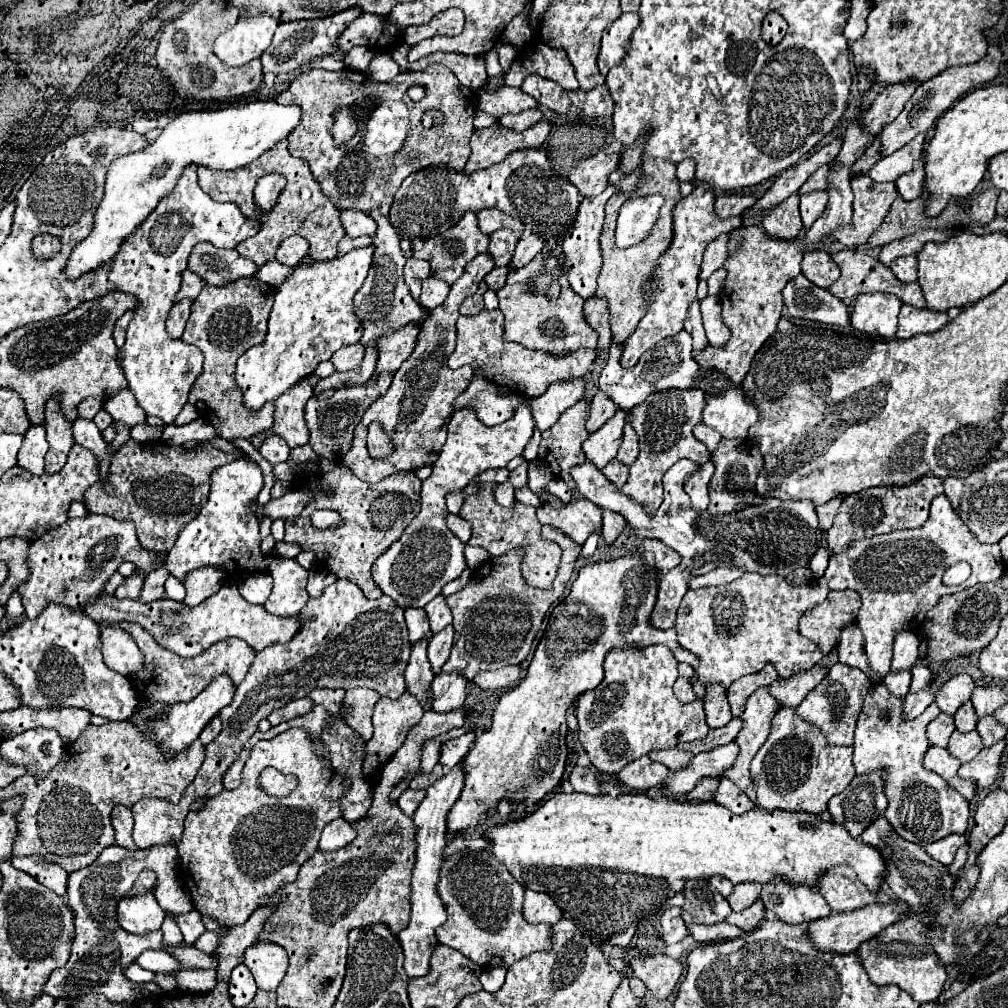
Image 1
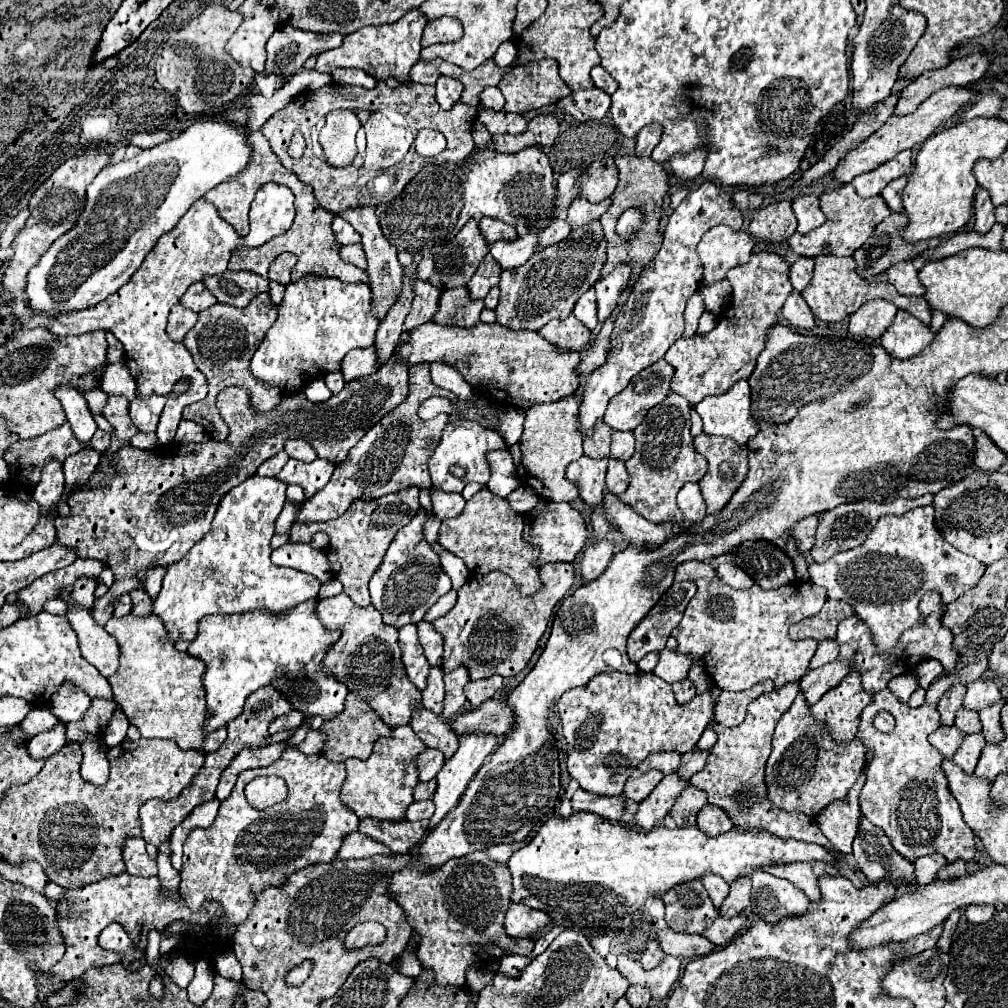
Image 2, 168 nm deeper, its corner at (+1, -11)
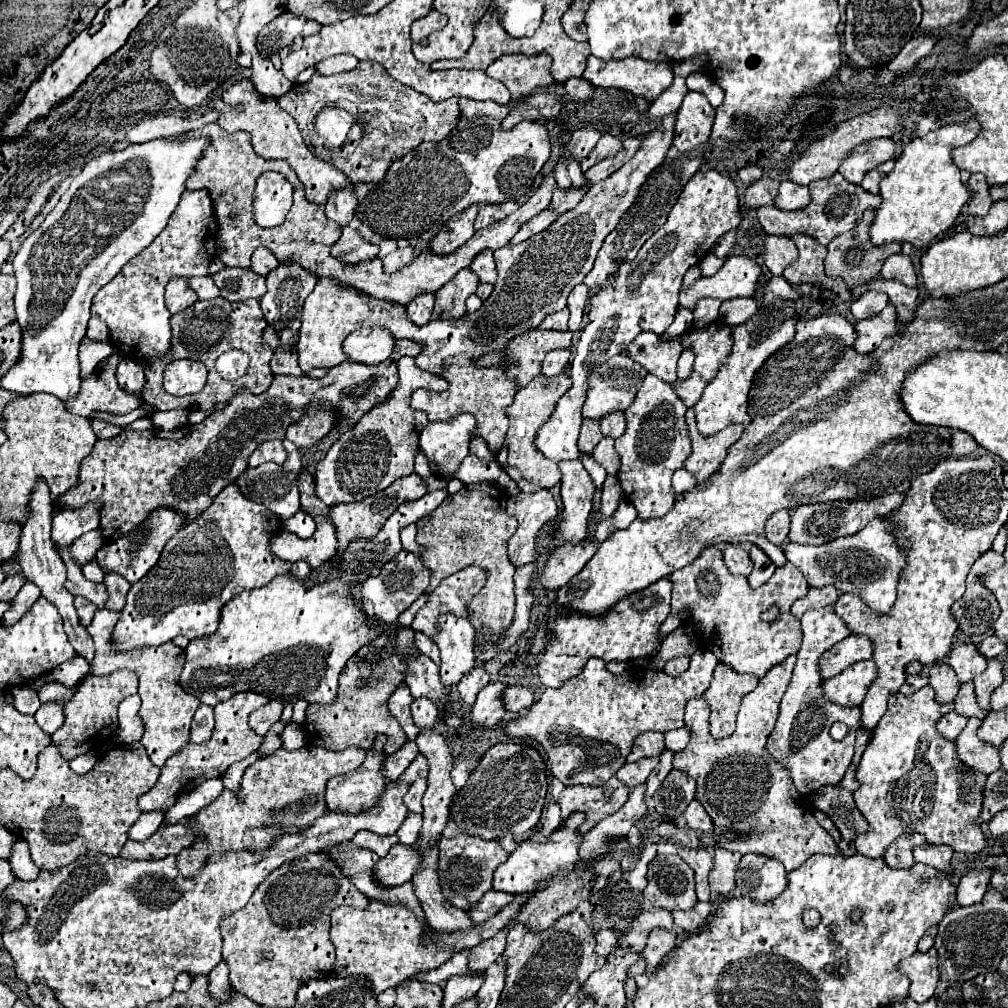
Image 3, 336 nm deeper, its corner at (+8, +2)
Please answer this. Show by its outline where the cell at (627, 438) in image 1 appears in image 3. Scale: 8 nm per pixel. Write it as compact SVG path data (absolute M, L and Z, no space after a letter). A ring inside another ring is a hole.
M609 414L601 418L601 434L609 438L619 438L625 432L625 416L623 414Z

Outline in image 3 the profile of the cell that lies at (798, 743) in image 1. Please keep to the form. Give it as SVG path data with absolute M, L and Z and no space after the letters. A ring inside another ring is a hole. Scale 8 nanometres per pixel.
M821 608L821 610L809 610L801 618L801 630L803 630L803 644L797 652L797 664L793 670L793 678L787 686L787 692L783 694L779 716L775 730L767 738L767 752L777 758L775 762L783 764L789 770L789 776L799 790L803 798L809 798L823 786L835 786L845 770L851 764L853 756L853 744L855 744L855 732L861 722L861 710L855 708L843 708L833 706L821 698L821 678L819 678L819 656L829 650L833 644L841 642L845 636L849 636L849 630L845 624L841 624L841 618L833 612L833 608ZM833 722L843 722L849 726L847 736L841 742L835 742L829 736L829 728Z

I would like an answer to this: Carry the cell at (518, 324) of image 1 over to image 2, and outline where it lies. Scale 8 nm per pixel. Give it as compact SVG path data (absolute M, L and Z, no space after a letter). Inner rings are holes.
M574 315L566 319L550 321L540 329L540 335L556 347L572 349L572 351L582 351L592 339L592 333Z

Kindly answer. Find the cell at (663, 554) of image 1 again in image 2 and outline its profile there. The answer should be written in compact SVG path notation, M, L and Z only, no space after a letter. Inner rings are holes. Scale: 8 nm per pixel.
M688 561L678 565L674 580L694 579L698 591L688 603L682 621L670 633L678 641L678 649L660 651L660 661L652 669L666 683L676 683L688 675L692 659L700 659L720 689L744 691L762 679L770 679L776 687L798 681L808 671L808 663L816 651L814 639L792 641L788 627L820 613L826 591L810 581L792 581L774 591L764 591L754 585L746 591L722 585L714 567L702 561Z

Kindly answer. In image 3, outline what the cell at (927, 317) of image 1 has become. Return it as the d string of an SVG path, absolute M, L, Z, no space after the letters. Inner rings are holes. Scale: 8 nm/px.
M887 304L883 312L861 320L855 324L857 330L857 342L855 342L855 350L859 354L869 354L873 350L879 348L879 344L889 338L889 336L897 336L899 332L899 316L897 316L897 308L893 304Z

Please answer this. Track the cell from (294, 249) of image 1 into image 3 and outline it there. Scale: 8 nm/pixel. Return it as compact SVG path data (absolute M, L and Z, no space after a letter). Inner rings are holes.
M257 248L255 252L253 252L253 262L251 262L251 268L257 272L257 274L261 274L261 276L267 276L273 268L277 268L279 266L279 260L271 254L271 250L267 250L267 248Z

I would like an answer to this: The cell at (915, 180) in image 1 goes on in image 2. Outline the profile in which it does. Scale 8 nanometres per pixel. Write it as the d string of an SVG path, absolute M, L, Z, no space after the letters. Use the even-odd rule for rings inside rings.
M900 177L900 179L894 179L892 183L888 183L884 187L884 191L880 193L880 197L888 203L888 207L896 213L902 213L902 201L900 201L900 191L906 187L906 177Z

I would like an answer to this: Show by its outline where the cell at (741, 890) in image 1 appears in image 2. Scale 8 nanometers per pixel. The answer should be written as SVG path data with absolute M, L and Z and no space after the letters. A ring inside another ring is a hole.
M750 877L736 879L736 883L730 883L730 893L720 907L720 915L724 917L740 915L750 905L750 891L752 891Z

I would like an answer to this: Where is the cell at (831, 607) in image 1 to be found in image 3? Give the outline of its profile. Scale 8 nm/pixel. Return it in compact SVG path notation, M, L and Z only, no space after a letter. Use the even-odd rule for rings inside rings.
M835 586L811 588L809 592L811 592L811 594L807 594L805 598L797 600L797 602L791 606L791 614L793 614L795 618L801 618L807 610L813 610L813 608L835 606L835 602L837 602L837 598L839 598L839 592L835 590Z

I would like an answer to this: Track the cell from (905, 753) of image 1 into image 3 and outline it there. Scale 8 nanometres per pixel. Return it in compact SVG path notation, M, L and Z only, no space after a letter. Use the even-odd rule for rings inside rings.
M925 686L913 692L911 696L903 696L901 692L889 696L887 712L877 722L871 742L867 744L855 774L855 780L861 786L853 792L853 798L857 802L857 808L869 820L869 832L855 842L859 854L869 858L883 858L891 842L895 842L903 834L913 834L913 832L923 834L929 844L947 844L955 852L979 854L985 848L985 836L979 824L979 814L983 806L981 802L977 802L977 798L969 802L969 800L961 800L961 796L957 794L957 766L961 766L961 760L957 758L955 744L939 736L939 732L935 730L937 720L951 710L953 704L935 702L935 694L931 696L931 686Z

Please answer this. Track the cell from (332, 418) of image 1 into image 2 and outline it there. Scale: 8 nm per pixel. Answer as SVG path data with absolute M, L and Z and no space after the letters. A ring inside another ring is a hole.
M392 355L374 375L344 383L344 389L338 395L332 395L324 403L312 403L306 399L304 391L298 391L296 395L282 395L282 401L270 413L254 413L248 389L244 387L224 389L218 395L218 409L222 419L230 427L226 441L210 439L204 443L188 443L188 445L170 443L170 445L158 445L150 451L142 451L126 445L120 451L116 451L116 459L114 459L116 475L112 483L90 485L72 493L72 497L68 499L70 515L56 517L56 539L60 543L74 549L82 559L104 561L116 575L114 587L108 589L104 597L96 599L92 607L94 621L104 627L112 617L116 599L124 593L130 593L136 587L142 587L140 581L136 579L136 573L144 573L148 571L148 567L178 563L178 559L182 559L194 547L194 543L198 543L208 533L220 499L232 487L252 477L260 467L260 463L282 451L288 439L308 441L316 449L318 457L324 457L330 463L338 465L348 455L350 447L354 447L354 443L360 437L364 437L364 433L372 425L376 425L384 415L392 413L396 405L400 405L406 397L408 397L408 363L406 359Z

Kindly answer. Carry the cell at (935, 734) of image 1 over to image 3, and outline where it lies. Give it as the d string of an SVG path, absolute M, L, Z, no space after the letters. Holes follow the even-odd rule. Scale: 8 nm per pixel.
M949 712L945 716L939 718L937 722L937 732L949 740L955 740L959 736L959 732L965 728L967 724L967 718L965 716L959 716L955 712Z

